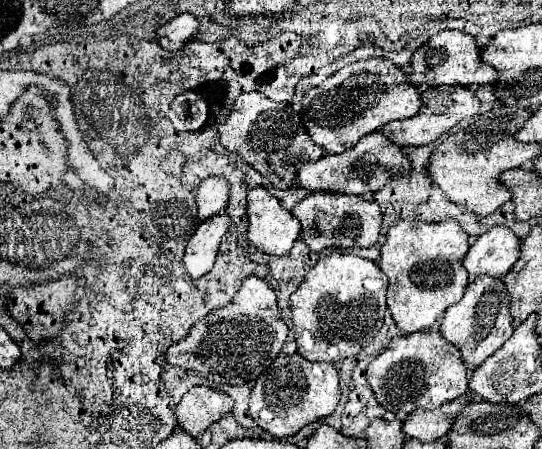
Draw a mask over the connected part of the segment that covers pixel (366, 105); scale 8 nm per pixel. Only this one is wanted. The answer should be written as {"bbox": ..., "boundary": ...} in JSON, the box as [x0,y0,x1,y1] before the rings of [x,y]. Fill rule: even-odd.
{"bbox":[301,57,419,153],"boundary":[[[373,57],[355,61],[329,75],[323,83],[309,87],[301,101],[301,117],[307,135],[325,153],[343,153],[351,149],[363,135],[377,131],[383,123],[411,117],[419,111],[417,87],[405,81],[405,75],[389,59]]]}

